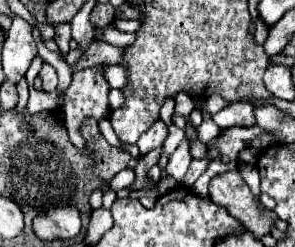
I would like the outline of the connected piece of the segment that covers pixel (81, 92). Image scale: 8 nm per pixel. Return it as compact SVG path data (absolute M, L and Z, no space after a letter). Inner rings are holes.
M103 65L83 69L73 75L73 81L65 91L65 103L61 107L71 139L81 135L81 125L87 117L97 121L109 117L109 89L111 87L103 75Z

